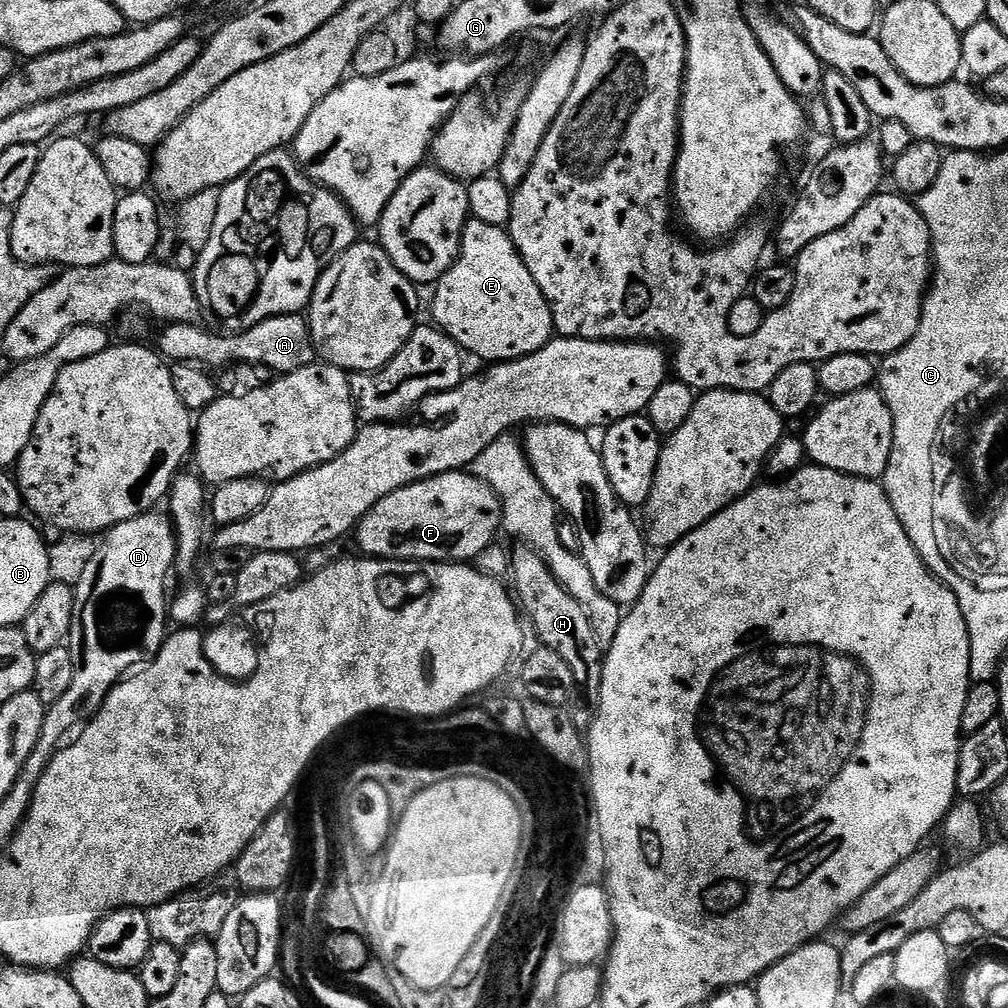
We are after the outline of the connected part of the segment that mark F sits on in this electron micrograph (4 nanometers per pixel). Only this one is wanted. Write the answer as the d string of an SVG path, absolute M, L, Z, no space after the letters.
M443 472L417 484L405 484L382 498L358 525L365 553L381 560L475 561L475 556L491 546L500 524L502 528L502 505L487 479L479 480L468 472Z

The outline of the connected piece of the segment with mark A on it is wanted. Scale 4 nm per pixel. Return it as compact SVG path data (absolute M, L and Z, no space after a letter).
M303 313L272 314L254 327L222 333L224 335L203 328L201 325L180 322L165 325L160 336L161 355L175 363L195 363L214 370L232 363L250 364L256 368L259 365L268 366L276 374L305 368L316 358L315 344Z

